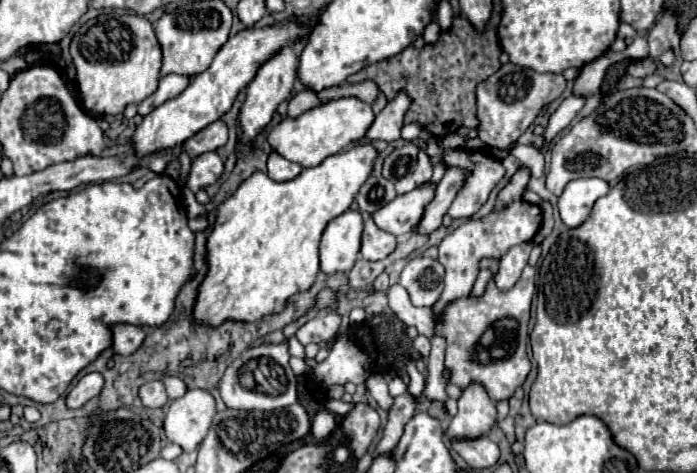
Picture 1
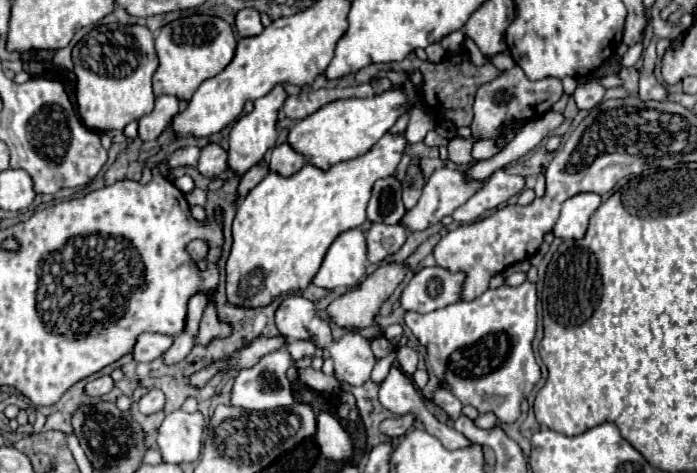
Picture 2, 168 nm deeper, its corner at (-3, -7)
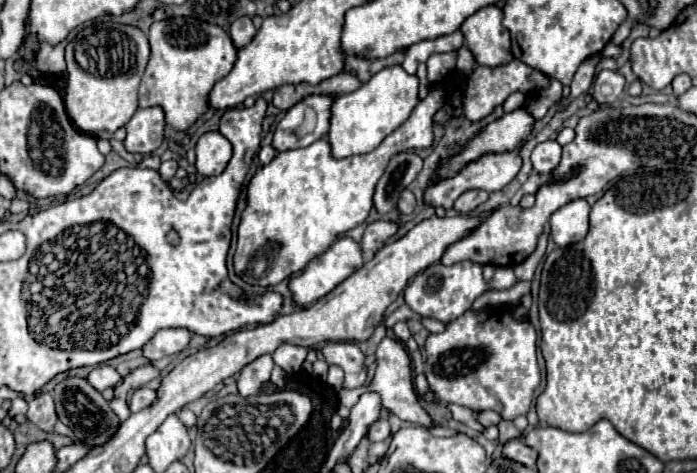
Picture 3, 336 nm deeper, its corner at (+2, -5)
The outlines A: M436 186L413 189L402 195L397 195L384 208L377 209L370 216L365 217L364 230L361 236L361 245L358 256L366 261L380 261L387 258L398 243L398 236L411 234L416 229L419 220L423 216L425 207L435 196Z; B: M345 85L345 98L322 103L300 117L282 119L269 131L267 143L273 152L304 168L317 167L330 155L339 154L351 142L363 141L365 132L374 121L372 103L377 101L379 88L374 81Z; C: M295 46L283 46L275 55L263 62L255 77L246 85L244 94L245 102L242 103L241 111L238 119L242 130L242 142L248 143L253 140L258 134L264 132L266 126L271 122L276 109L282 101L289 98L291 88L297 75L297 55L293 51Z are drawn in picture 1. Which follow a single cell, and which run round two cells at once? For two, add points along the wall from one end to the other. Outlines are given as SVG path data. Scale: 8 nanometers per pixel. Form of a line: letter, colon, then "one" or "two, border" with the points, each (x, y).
A: two, border (369, 216), (379, 228), (390, 232), (396, 237)
B: two, border (345, 97), (354, 96), (370, 105)
C: one

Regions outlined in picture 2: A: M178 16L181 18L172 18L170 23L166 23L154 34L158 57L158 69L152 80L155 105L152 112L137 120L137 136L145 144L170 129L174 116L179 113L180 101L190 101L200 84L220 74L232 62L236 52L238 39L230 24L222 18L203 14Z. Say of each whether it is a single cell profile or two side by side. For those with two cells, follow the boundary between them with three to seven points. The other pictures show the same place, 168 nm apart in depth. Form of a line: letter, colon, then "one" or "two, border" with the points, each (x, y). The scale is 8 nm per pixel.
A: two, border (155, 97), (162, 94), (170, 94), (175, 95), (180, 100)

